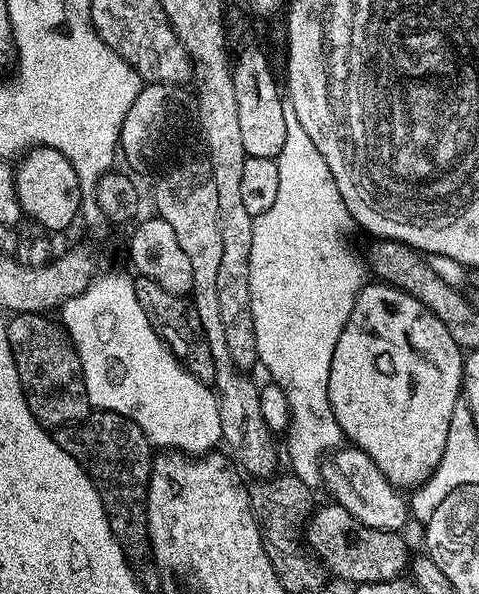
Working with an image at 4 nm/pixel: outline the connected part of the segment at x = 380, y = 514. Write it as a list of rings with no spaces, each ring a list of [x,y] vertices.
[[[344,446],[331,457],[332,464],[325,463],[322,468],[322,484],[333,501],[350,510],[350,514],[358,522],[383,532],[395,532],[403,529],[404,523],[410,520],[410,504],[405,493],[390,483],[370,462],[370,458],[361,448]]]

